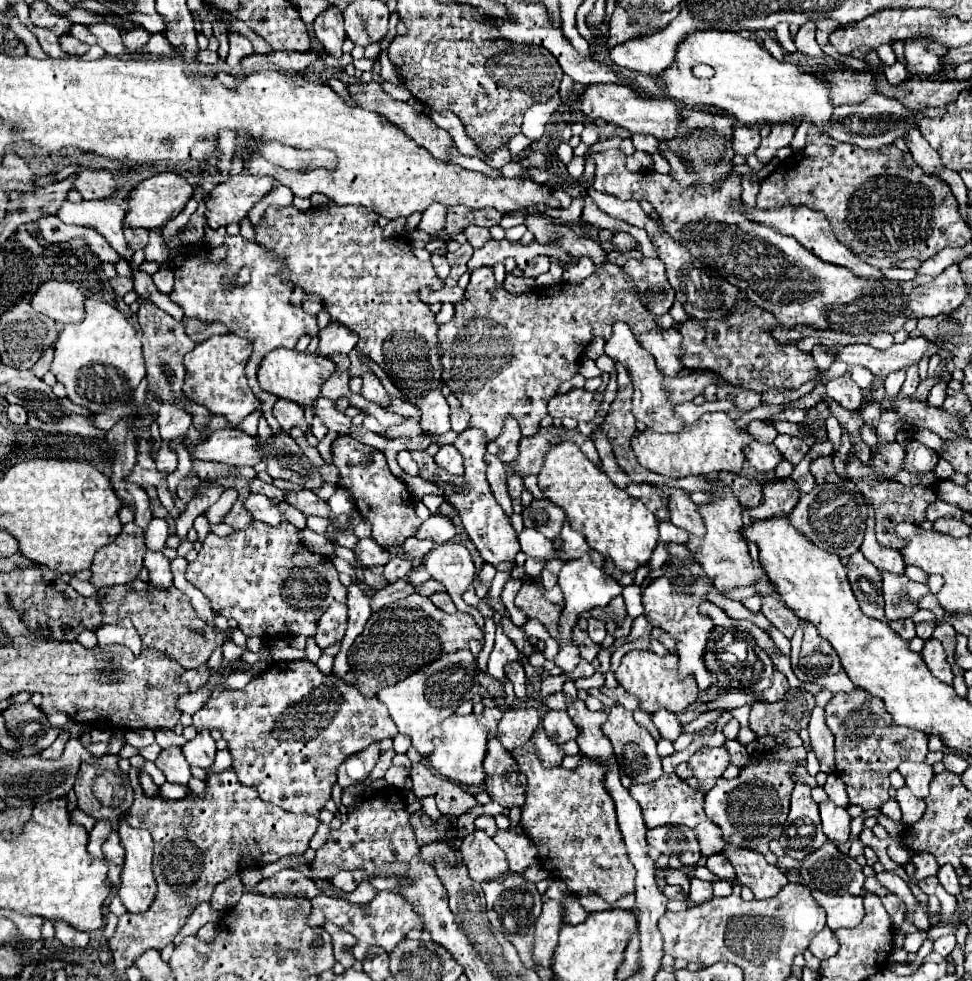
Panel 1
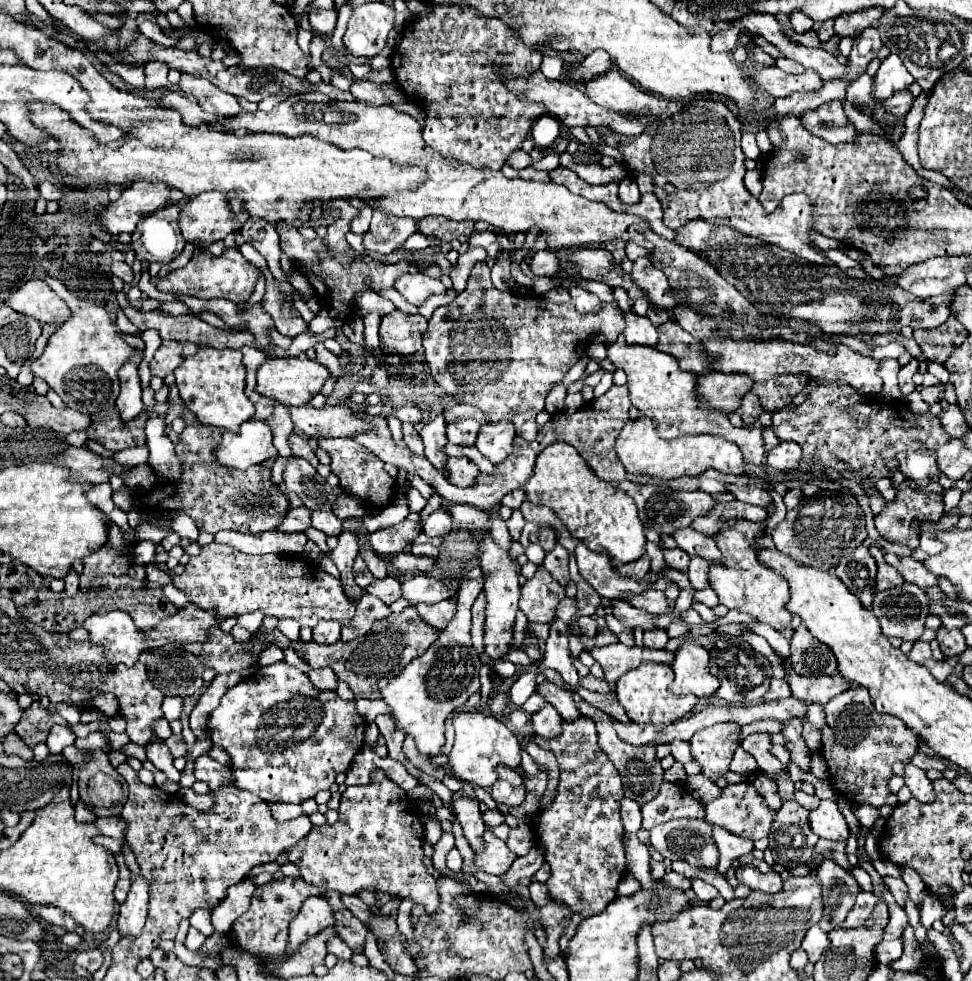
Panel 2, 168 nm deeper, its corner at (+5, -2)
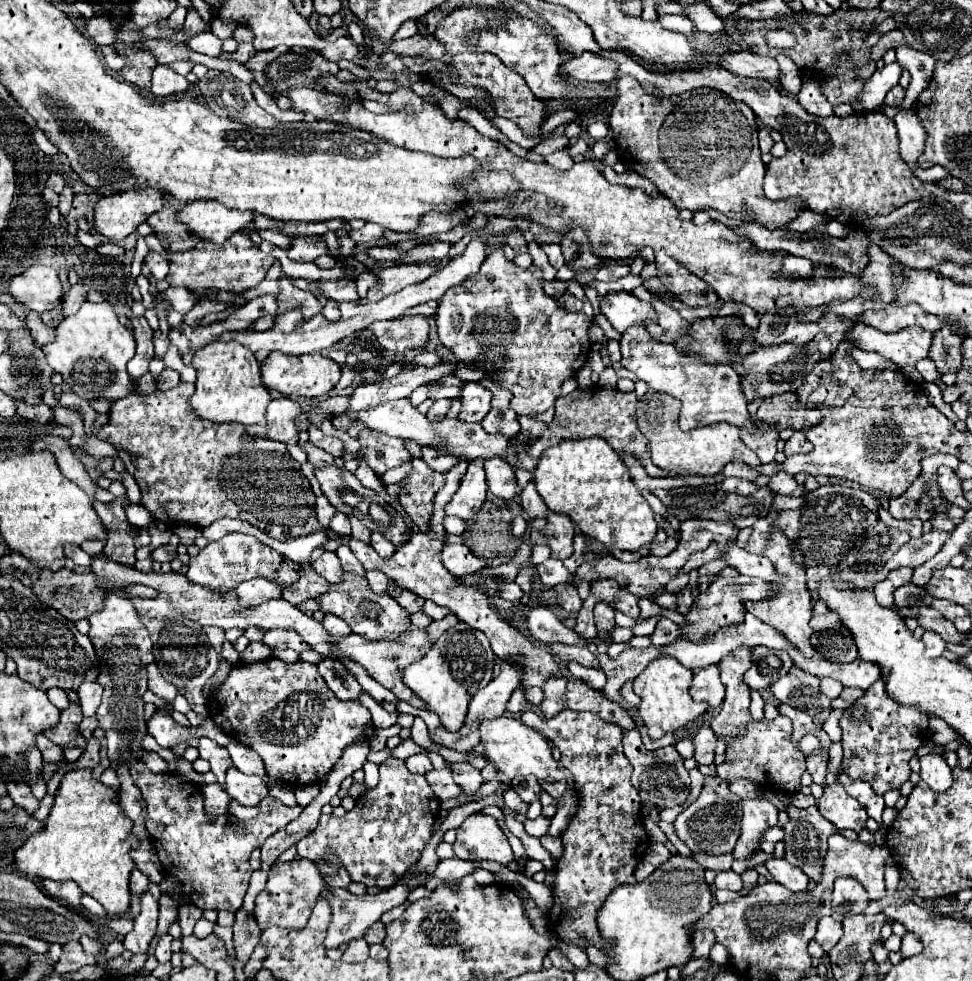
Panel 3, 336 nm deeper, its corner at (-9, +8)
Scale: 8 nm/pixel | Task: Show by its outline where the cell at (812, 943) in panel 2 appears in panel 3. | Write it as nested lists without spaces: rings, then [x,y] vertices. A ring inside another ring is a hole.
[[[823,916],[817,924],[817,934],[815,934],[815,942],[821,944],[821,948],[825,952],[829,952],[841,938],[841,922],[833,920],[831,916]]]

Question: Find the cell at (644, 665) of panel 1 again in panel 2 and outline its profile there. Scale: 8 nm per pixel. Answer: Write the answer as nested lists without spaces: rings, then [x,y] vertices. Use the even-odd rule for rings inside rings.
[[[643,662],[641,666],[629,670],[627,674],[623,674],[617,684],[615,684],[615,694],[621,702],[621,706],[625,708],[627,716],[637,722],[637,724],[669,724],[675,722],[679,718],[683,718],[685,714],[689,714],[693,710],[693,706],[699,702],[697,696],[693,694],[683,694],[677,696],[673,692],[669,692],[669,684],[673,682],[673,668],[667,664],[657,664],[657,662]]]

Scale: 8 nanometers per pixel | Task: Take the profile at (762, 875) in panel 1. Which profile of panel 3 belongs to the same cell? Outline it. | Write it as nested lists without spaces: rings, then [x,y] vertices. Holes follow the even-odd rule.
[[[781,858],[781,860],[767,860],[765,866],[767,866],[769,874],[773,876],[773,880],[777,884],[785,886],[787,890],[791,890],[791,892],[803,892],[803,890],[807,890],[809,880],[803,874],[803,870],[795,868],[785,858]]]

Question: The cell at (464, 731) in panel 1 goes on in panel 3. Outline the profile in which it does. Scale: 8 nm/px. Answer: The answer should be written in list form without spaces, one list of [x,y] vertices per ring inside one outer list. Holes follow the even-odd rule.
[[[493,718],[493,720],[483,720],[481,724],[481,744],[485,746],[485,758],[495,764],[499,772],[503,772],[507,778],[515,778],[519,774],[531,774],[537,780],[553,778],[553,780],[563,780],[563,772],[559,762],[551,754],[551,744],[549,740],[539,734],[537,730],[525,726],[517,718]]]

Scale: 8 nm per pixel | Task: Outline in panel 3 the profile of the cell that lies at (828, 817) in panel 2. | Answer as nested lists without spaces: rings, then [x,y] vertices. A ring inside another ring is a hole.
[[[839,782],[825,786],[823,796],[819,798],[819,812],[839,830],[851,828],[855,832],[861,832],[869,818],[859,800],[851,798]]]

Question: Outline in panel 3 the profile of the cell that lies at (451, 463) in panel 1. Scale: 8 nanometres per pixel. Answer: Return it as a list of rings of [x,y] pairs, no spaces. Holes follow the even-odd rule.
[[[489,458],[485,460],[485,472],[487,472],[489,492],[495,494],[497,498],[513,500],[519,494],[515,472],[507,462],[499,458]]]

